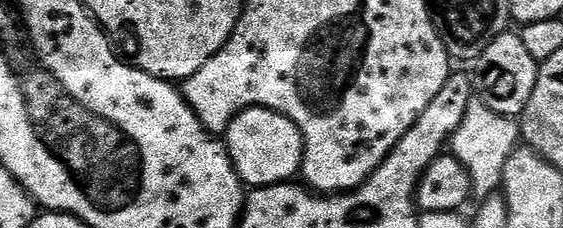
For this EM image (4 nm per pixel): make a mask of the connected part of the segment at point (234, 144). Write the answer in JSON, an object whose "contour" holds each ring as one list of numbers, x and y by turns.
{"contour":[[277,107,248,108,229,121,230,138,228,137,228,146,247,185,285,184,293,181,297,177,294,175,302,168,302,159,306,156,306,140,302,137,302,128,292,117,285,116,282,112,285,111,279,110]]}

